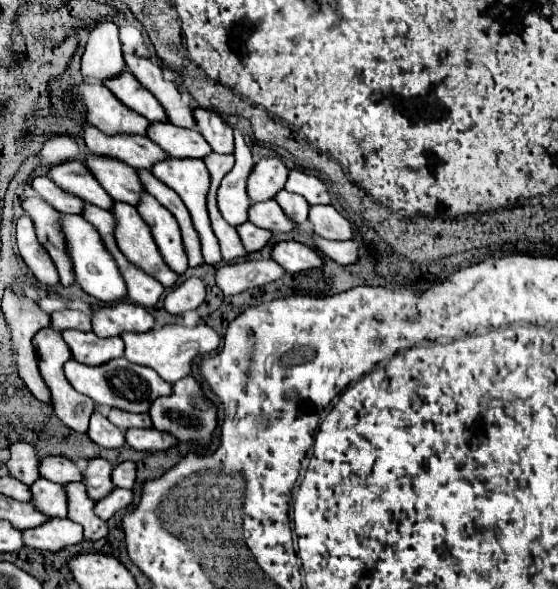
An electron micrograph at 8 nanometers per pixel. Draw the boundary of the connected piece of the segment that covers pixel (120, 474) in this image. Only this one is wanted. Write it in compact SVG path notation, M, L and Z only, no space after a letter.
M124 461L118 463L112 471L112 483L114 487L124 487L124 489L132 489L134 487L134 477L136 477L136 465L132 461Z

